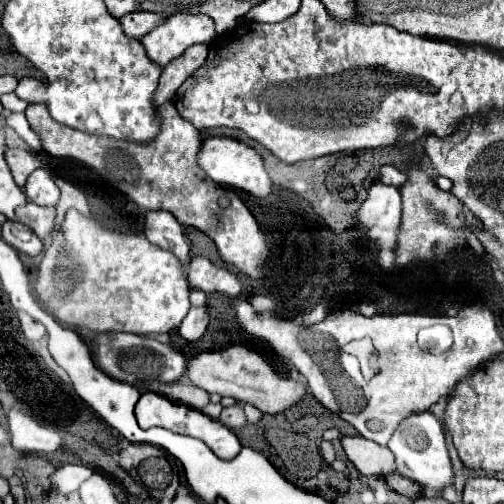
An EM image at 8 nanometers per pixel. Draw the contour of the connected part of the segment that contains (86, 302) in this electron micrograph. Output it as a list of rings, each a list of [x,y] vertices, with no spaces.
[[[69,210],[61,228],[51,234],[35,274],[33,294],[57,322],[99,334],[171,332],[191,308],[189,284],[173,252],[157,248],[143,234],[109,230],[77,210]]]

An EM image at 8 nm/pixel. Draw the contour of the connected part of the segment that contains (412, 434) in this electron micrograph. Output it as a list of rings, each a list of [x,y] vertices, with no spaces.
[[[423,412],[419,416],[409,416],[409,420],[403,420],[387,446],[395,454],[399,474],[419,482],[421,486],[427,486],[431,492],[437,492],[437,494],[445,486],[453,484],[453,466],[445,444],[445,434],[441,424],[431,412]]]

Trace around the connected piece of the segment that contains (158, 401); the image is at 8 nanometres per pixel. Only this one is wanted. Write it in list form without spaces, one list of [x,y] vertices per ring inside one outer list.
[[[145,392],[141,394],[139,402],[135,404],[135,416],[137,416],[137,422],[143,430],[147,428],[153,428],[153,426],[159,426],[159,428],[165,428],[165,430],[171,430],[175,434],[185,434],[185,436],[193,436],[193,438],[199,438],[203,440],[219,458],[223,460],[229,460],[229,458],[235,458],[241,450],[241,442],[237,440],[237,436],[225,428],[221,422],[217,420],[211,420],[209,416],[201,414],[199,410],[193,410],[185,404],[175,404],[171,400],[167,400],[165,396],[159,396],[155,392]]]

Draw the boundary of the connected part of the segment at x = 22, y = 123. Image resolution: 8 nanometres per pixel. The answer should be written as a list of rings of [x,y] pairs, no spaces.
[[[9,114],[9,116],[7,116],[7,126],[13,128],[13,130],[15,130],[15,132],[17,132],[17,134],[19,134],[31,148],[41,150],[41,142],[39,142],[37,136],[31,132],[25,114]]]

